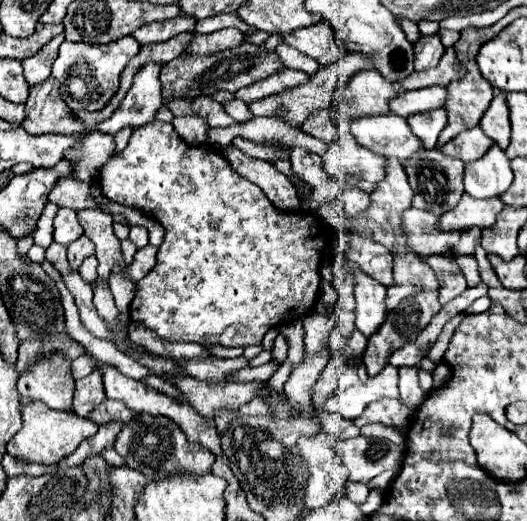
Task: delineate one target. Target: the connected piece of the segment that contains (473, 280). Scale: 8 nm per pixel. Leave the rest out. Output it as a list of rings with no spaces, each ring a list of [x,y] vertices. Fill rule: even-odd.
[[[458,255],[456,263],[460,265],[460,269],[462,269],[462,273],[464,273],[466,281],[468,281],[468,287],[476,287],[476,283],[480,283],[476,259],[472,255]]]

